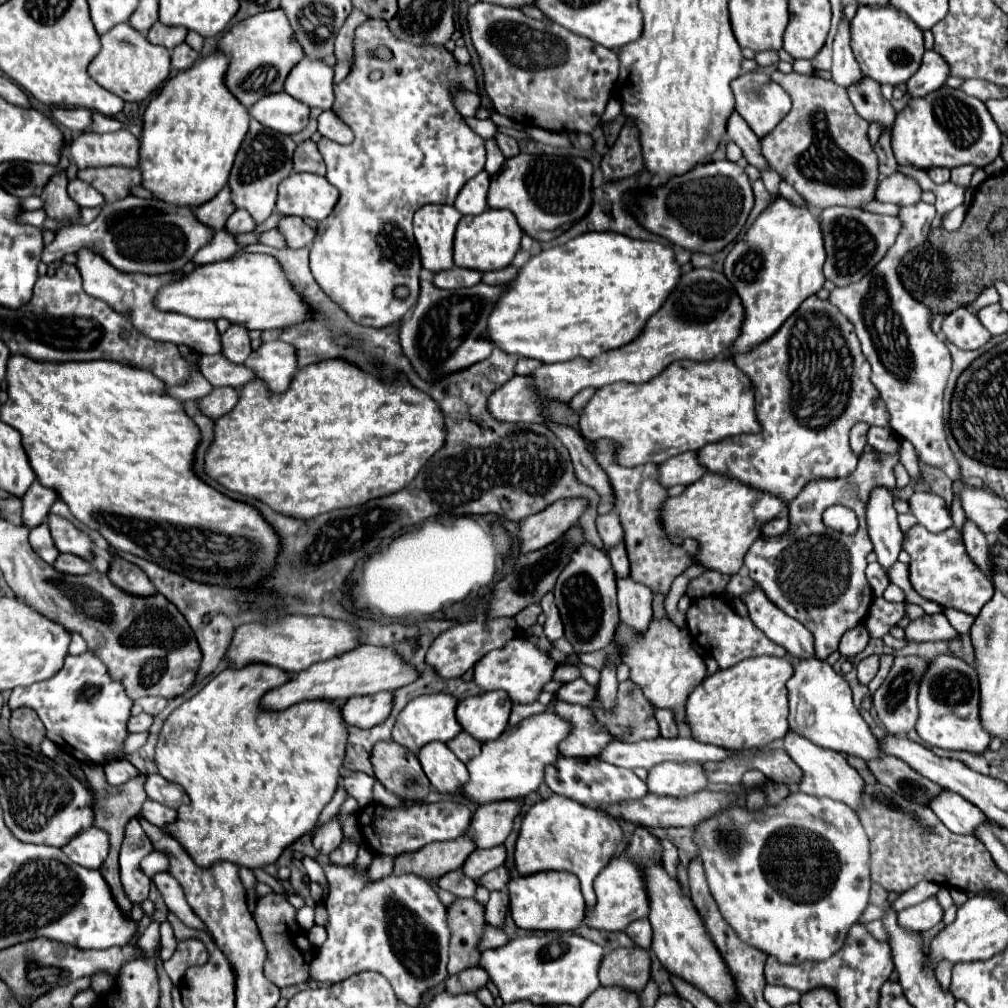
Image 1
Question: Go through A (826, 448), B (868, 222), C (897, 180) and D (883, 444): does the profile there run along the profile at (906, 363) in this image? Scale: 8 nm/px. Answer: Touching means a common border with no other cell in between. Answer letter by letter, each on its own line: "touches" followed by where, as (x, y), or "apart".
A: touches (864, 357)
B: touches (879, 261)
C: touches (909, 205)
D: touches (895, 431)

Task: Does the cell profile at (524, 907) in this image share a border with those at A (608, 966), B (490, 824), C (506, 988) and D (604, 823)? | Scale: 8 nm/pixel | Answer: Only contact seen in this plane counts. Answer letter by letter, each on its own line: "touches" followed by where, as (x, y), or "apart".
A: apart
B: apart
C: touches (552, 932)
D: touches (559, 869)

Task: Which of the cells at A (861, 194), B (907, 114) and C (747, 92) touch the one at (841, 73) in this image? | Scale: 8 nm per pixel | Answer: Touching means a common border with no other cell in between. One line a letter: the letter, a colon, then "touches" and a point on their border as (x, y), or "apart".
A: touches (838, 85)
B: apart
C: apart

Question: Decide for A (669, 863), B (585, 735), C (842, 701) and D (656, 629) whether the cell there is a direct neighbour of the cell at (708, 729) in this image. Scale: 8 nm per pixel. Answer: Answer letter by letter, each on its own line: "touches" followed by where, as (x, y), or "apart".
A: apart
B: apart
C: touches (787, 694)
D: touches (687, 699)

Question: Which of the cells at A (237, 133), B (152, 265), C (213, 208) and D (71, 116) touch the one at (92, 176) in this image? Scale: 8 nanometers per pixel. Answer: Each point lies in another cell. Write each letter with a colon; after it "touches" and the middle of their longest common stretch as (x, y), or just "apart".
A: touches (141, 175)
B: touches (118, 200)
C: apart
D: apart

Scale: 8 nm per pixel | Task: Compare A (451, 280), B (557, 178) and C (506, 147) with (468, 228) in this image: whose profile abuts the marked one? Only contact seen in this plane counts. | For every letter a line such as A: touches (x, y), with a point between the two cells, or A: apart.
A: touches (469, 268)
B: touches (508, 211)
C: apart

